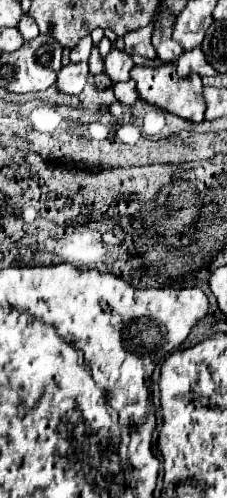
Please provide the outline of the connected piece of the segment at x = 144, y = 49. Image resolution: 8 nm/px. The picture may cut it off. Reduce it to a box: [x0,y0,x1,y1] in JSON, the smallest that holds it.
[123,26,157,58]

